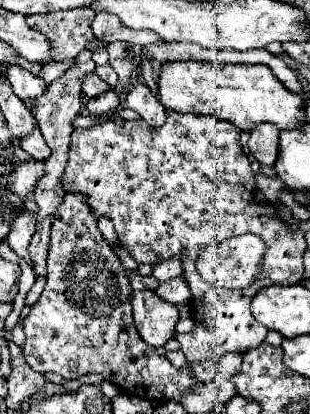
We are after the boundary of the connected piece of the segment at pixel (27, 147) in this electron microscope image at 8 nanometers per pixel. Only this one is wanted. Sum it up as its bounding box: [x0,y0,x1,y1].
[19,128,51,160]

